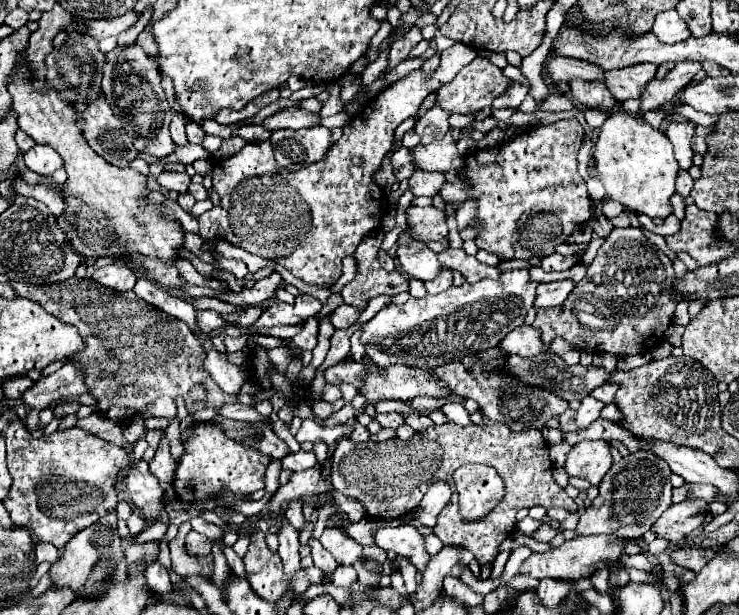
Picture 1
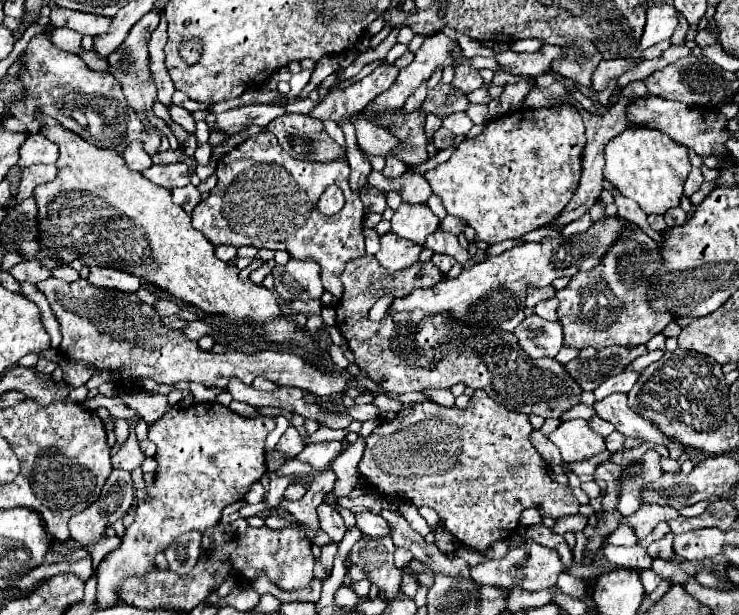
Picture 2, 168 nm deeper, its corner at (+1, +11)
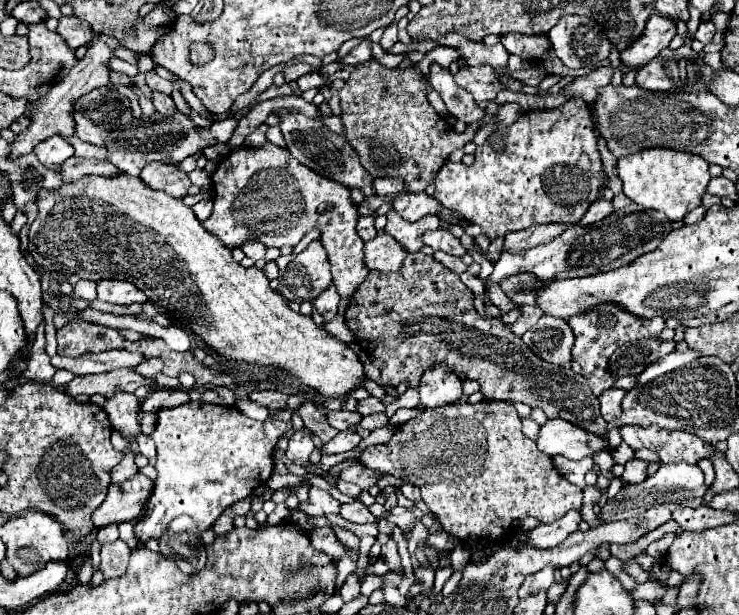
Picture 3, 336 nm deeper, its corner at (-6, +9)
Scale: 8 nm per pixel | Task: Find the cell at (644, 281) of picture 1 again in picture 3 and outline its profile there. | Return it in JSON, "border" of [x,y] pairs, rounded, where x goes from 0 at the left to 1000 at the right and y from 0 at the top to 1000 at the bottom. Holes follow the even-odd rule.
{"border":[[[808,498],[800,504],[800,511],[783,511],[778,517],[770,517],[767,527],[775,533],[778,543],[778,559],[775,559],[775,585],[786,592],[789,611],[794,615],[802,641],[813,641],[816,634],[827,631],[832,621],[829,611],[821,608],[821,589],[824,579],[838,566],[838,563],[867,551],[892,553],[894,540],[900,537],[900,520],[897,517],[859,517],[859,511],[848,511],[848,504],[838,504],[838,498]]]}

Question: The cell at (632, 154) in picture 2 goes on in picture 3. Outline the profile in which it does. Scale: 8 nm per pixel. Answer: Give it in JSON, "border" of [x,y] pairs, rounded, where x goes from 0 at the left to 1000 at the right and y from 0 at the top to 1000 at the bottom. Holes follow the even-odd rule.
{"border":[[[876,241],[865,250],[851,250],[835,260],[838,289],[843,293],[843,315],[870,338],[886,338],[908,358],[924,358],[930,345],[949,332],[954,302],[962,293],[957,260],[932,247],[908,241]]]}

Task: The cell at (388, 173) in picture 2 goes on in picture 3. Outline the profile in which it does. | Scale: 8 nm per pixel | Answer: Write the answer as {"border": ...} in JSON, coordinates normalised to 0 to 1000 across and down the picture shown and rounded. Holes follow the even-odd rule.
{"border":[[[521,286],[521,289],[507,289],[505,296],[507,302],[507,312],[513,319],[529,319],[529,315],[537,315],[545,309],[545,293],[543,289],[529,289],[529,286]]]}

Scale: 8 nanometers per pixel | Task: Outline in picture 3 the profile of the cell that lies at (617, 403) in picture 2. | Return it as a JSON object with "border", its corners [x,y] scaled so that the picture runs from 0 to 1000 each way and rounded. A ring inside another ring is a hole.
{"border":[[[819,634],[811,644],[811,657],[813,657],[813,673],[821,686],[829,686],[832,680],[838,680],[840,673],[840,650],[846,644],[848,634]]]}

